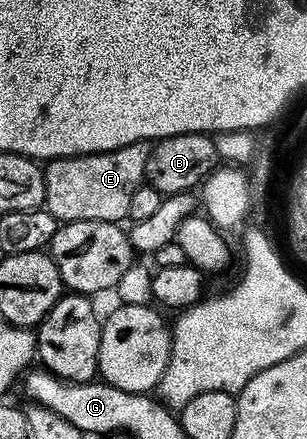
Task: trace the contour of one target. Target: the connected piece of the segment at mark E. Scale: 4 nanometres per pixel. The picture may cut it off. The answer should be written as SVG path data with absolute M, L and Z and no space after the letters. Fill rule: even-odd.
M135 142L134 144L126 144L117 150L110 152L98 152L97 154L79 154L78 156L70 156L69 158L53 158L43 167L44 183L46 184L46 192L44 193L44 206L56 217L57 223L66 223L80 220L100 220L110 221L114 223L123 223L128 218L130 212L130 196L134 196L134 188L145 185L146 164L150 160L150 152L152 151L152 142Z

